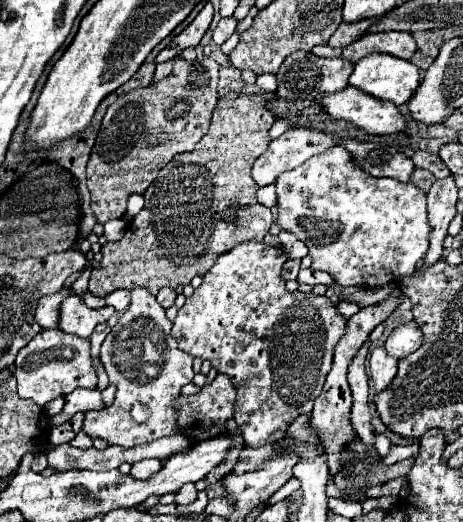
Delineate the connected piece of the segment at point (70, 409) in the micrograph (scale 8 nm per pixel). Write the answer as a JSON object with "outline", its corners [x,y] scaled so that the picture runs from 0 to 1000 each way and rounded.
{"outline":[[[166,743],[149,759],[140,759],[140,782],[132,793],[110,797],[106,808],[110,816],[127,816],[149,808],[166,789],[197,789],[197,785],[218,785],[231,782],[222,770],[222,759],[214,747],[188,747],[188,743]]]}

